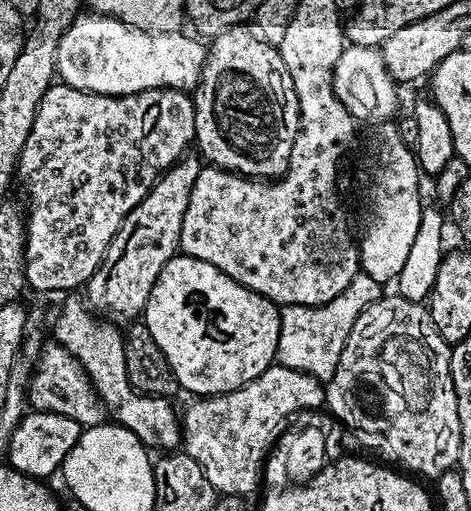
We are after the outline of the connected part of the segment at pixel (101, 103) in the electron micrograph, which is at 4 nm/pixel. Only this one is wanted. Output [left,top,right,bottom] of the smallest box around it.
[16,82,195,292]

